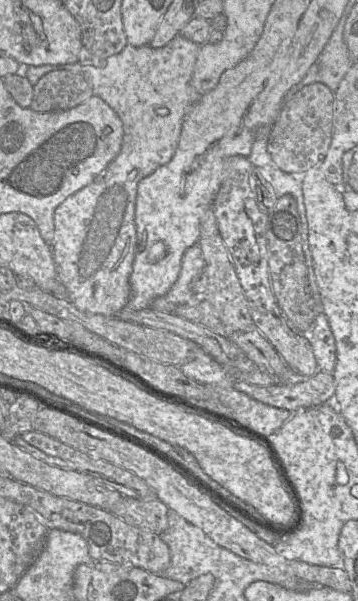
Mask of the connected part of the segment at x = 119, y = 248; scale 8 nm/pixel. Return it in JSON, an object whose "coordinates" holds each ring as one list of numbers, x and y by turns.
{"coordinates":[[177,35,162,48,149,45,126,45,118,54,110,56,103,67,86,66,79,62,65,65,24,67,24,76,34,85,48,72,68,70,81,73,90,83,93,95,101,98,120,117,123,142,118,155,107,169,91,184,69,196,54,213,54,238,51,242,57,277,65,289,65,296,79,311,116,317,125,309,130,297,130,275,137,250,136,200,139,182,167,164,177,149,182,124,191,105,191,79,200,45]]}

